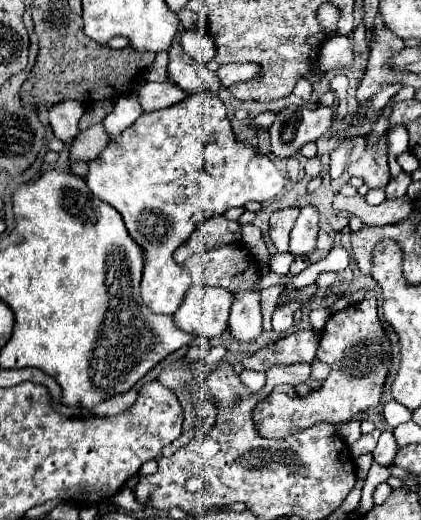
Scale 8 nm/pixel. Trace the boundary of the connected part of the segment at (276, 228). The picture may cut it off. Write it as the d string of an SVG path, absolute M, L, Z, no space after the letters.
M296 207L278 209L272 213L272 217L270 217L270 239L274 241L278 251L288 249L290 231L292 231L292 225L294 225L298 213L300 213L300 209L296 209Z

